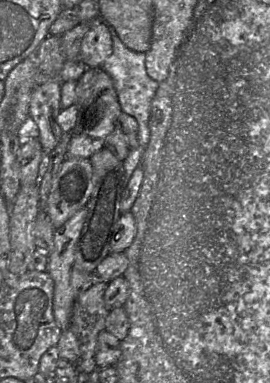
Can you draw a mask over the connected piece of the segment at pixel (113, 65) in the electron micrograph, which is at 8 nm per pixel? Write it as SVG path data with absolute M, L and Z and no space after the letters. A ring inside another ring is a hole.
M108 25L113 41L113 52L108 56L102 68L109 73L113 79L120 106L123 112L133 116L139 125L137 148L131 149L128 157L124 160L125 181L128 183L132 173L140 165L143 153L150 141L149 119L151 115L151 105L160 83L152 79L146 70L145 53L136 52L129 49L120 39L116 31Z

